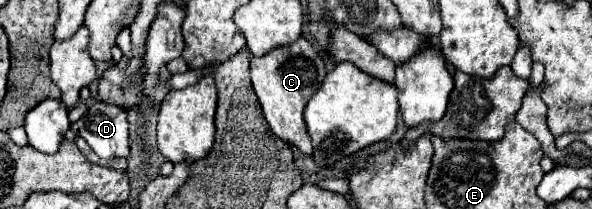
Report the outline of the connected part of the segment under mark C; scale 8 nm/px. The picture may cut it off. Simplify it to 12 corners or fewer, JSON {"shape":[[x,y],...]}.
{"shape":[[306,38],[250,60],[270,130],[306,156],[302,112],[326,76]]}

